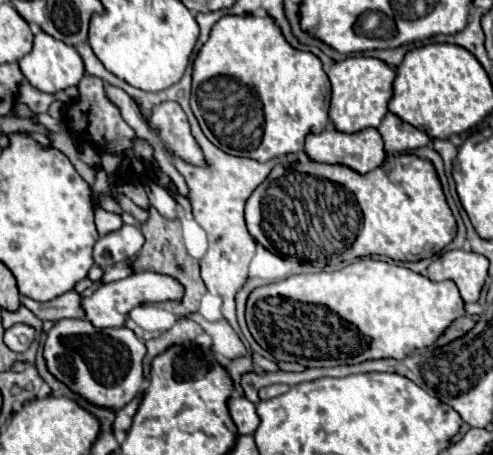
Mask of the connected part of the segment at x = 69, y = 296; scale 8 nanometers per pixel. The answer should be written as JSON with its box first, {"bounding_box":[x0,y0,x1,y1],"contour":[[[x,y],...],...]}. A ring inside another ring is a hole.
{"bounding_box":[22,291,84,321],"contour":[[[68,291],[52,301],[32,301],[30,297],[22,297],[22,305],[28,307],[36,317],[42,321],[60,321],[60,319],[78,319],[84,317],[84,311],[80,307],[80,295],[76,291]]]}

